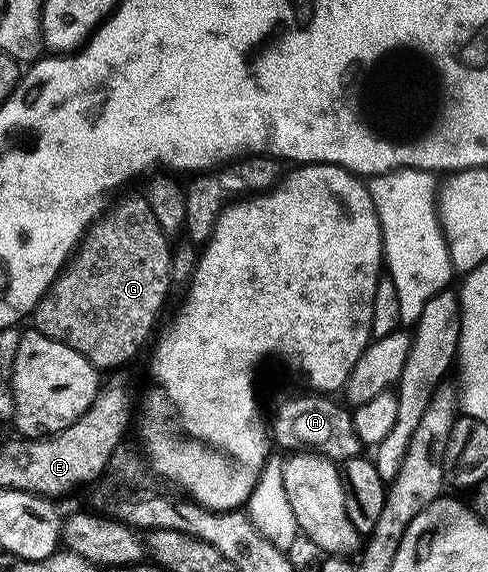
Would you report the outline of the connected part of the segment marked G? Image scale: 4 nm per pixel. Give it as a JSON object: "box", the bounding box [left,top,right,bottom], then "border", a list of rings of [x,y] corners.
{"box":[31,194,174,372],"border":[[[133,194],[126,202],[121,202],[117,207],[114,205],[112,208],[106,209],[105,213],[98,218],[97,223],[91,227],[88,234],[81,239],[81,245],[77,247],[72,258],[69,259],[69,265],[61,271],[61,274],[55,280],[53,285],[48,292],[43,296],[43,300],[37,305],[36,310],[31,315],[31,322],[34,322],[36,333],[47,336],[51,340],[56,342],[62,342],[70,346],[75,352],[79,352],[83,355],[87,361],[95,367],[99,372],[117,372],[144,348],[145,345],[150,342],[154,337],[153,329],[157,326],[157,321],[161,318],[161,309],[165,306],[165,301],[171,297],[171,291],[173,289],[171,280],[171,268],[172,258],[174,251],[171,249],[170,237],[166,236],[163,229],[160,228],[159,222],[155,218],[155,214],[152,211],[151,204],[145,196]]]}

